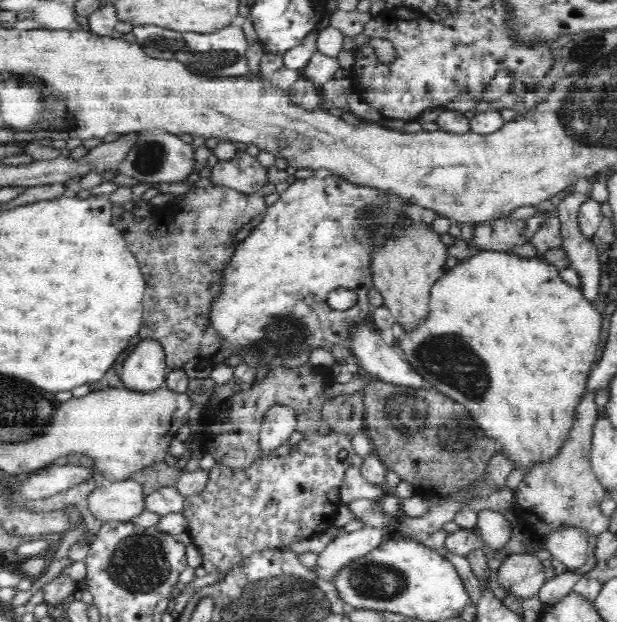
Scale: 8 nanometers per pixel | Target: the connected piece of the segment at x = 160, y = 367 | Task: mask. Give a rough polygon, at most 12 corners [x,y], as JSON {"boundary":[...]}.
{"boundary":[[144,338],[125,358],[121,386],[165,387],[163,346]]}

